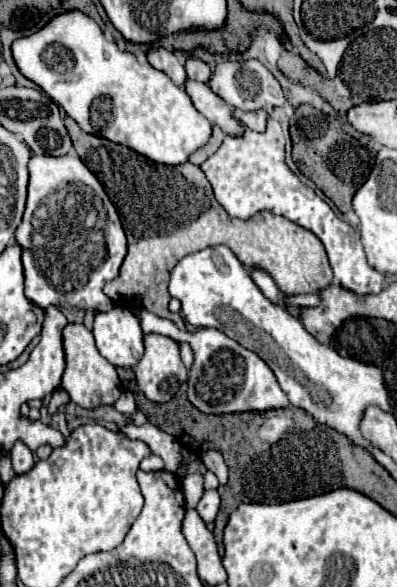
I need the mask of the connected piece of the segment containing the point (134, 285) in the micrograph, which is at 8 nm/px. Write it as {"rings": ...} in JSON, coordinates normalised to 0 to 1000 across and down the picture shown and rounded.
{"rings":[[[159,193],[159,203],[174,220],[189,257],[199,261],[209,278],[229,288],[229,295],[239,295],[249,302],[249,308],[259,312],[275,339],[285,342],[285,349],[295,353],[295,359],[305,366],[315,400],[325,407],[325,431],[305,451],[305,468],[295,475],[285,475],[285,482],[264,486],[264,503],[275,503],[275,509],[295,523],[315,523],[315,526],[320,523],[365,523],[401,540],[431,543],[451,560],[466,560],[461,540],[451,533],[431,533],[421,526],[426,509],[431,509],[431,503],[421,496],[426,465],[446,451],[446,445],[461,441],[466,434],[496,431],[496,428],[537,421],[537,417],[572,417],[592,431],[592,438],[612,448],[612,455],[622,455],[622,458],[652,455],[652,458],[673,462],[683,468],[683,475],[693,479],[693,486],[703,489],[703,496],[728,506],[758,503],[758,499],[804,499],[839,482],[839,462],[829,455],[814,414],[783,394],[768,394],[748,380],[738,380],[718,370],[688,366],[678,359],[657,359],[637,373],[617,373],[617,376],[587,373],[547,346],[516,295],[496,281],[466,278],[466,281],[446,281],[446,284],[416,284],[416,281],[380,278],[375,271],[365,271],[360,264],[345,264],[340,257],[305,254],[305,250],[280,247],[270,237],[219,230],[164,193]]]}

